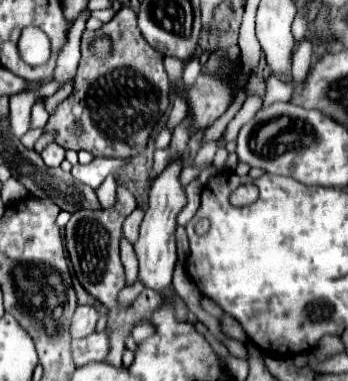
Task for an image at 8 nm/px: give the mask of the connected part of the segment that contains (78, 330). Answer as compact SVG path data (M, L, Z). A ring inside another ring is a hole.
M80 305L70 321L70 337L72 339L82 339L86 335L90 335L96 327L96 321L98 321L98 313L94 307L88 307L88 305Z

